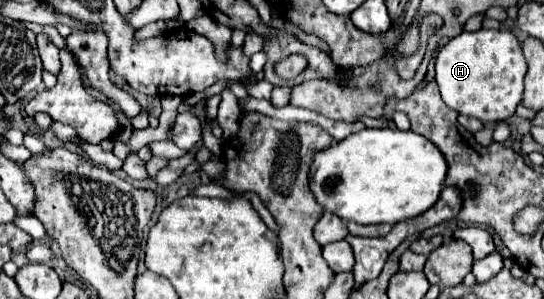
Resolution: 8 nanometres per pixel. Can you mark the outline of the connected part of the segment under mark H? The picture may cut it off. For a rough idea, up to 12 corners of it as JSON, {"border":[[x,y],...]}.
{"border":[[463,31],[437,53],[457,113],[497,123],[523,97],[511,31]]}

